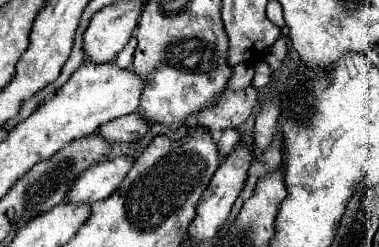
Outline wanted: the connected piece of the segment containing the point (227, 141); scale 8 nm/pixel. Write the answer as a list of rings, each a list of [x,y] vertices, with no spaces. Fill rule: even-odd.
[[[229,128],[221,134],[219,138],[219,150],[221,150],[221,158],[225,158],[225,154],[229,154],[229,150],[233,150],[233,146],[237,144],[237,140],[241,140],[241,132],[235,128]]]

